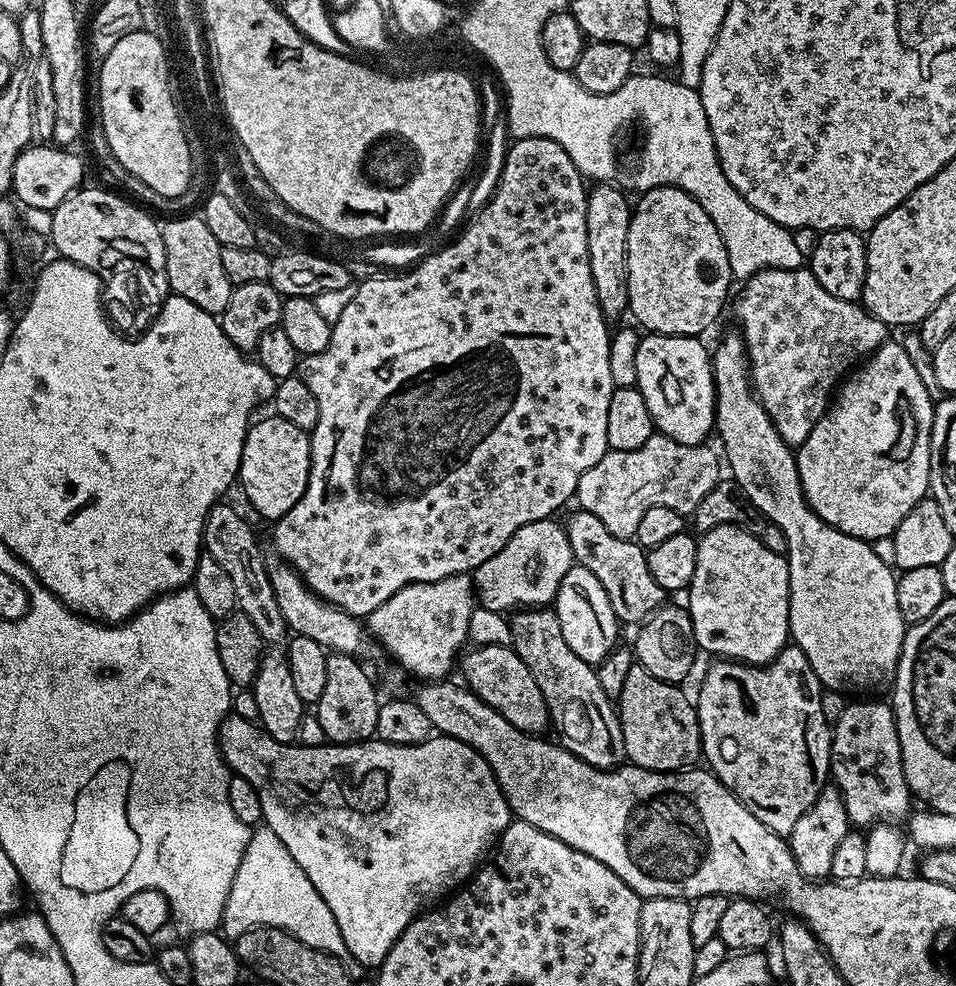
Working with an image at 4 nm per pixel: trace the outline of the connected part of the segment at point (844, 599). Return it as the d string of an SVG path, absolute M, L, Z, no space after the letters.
M739 334L733 336L724 336L717 346L716 352L711 353L712 373L714 374L714 382L716 383L716 426L715 435L720 435L720 440L724 443L724 452L722 448L722 456L726 461L726 468L730 471L731 479L735 480L737 486L746 494L746 498L750 498L750 502L756 509L764 515L765 521L774 526L778 526L778 530L782 530L782 534L786 534L786 546L788 547L788 577L790 578L790 614L788 615L788 631L790 640L795 647L802 650L802 654L806 654L806 662L810 662L810 666L814 670L814 674L818 674L821 685L825 689L833 692L842 692L845 694L872 694L875 688L887 689L889 685L896 679L896 663L900 661L900 651L902 650L902 642L906 625L902 614L898 610L898 594L896 593L896 577L897 573L893 571L889 564L881 562L878 554L874 554L871 543L867 540L859 540L850 534L840 532L834 526L830 526L819 516L819 514L808 505L808 499L804 496L802 490L802 482L798 474L798 466L796 465L796 453L789 448L788 444L780 435L774 426L774 422L770 422L770 414L766 414L766 410L762 406L762 402L756 397L756 391L752 389L752 378L748 366L748 355L744 349L744 337Z

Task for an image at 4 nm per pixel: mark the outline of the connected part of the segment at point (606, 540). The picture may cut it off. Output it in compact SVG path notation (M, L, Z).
M586 511L569 515L564 524L564 533L568 535L573 561L579 567L590 570L590 574L602 582L602 590L606 590L610 606L614 606L614 614L621 625L639 625L665 603L664 588L654 582L645 549L635 539L623 540L610 534L610 530L606 530L606 526L602 526L594 514Z

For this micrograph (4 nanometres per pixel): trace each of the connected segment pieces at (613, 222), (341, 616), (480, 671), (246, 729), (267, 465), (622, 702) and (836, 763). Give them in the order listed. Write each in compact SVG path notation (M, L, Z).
M596 182L588 188L588 201L586 202L586 246L590 258L590 274L594 278L594 294L598 294L598 306L604 311L605 317L625 315L628 312L628 235L630 234L630 218L632 217L633 205L616 189L617 185L612 182Z
M269 555L267 565L270 583L274 588L282 618L295 635L314 638L314 642L321 644L329 653L345 652L348 656L360 654L360 651L370 644L365 625L357 617L351 616L332 604L327 604L322 597L314 595L304 584L304 579L279 556Z
M509 645L472 646L463 653L462 664L463 660L463 683L471 688L475 696L482 698L482 702L498 710L498 714L502 714L506 722L529 734L543 733L543 728L549 727L548 707L538 690L538 682L534 682L534 674L530 674L526 662L522 662L522 658L518 658L516 651Z
M229 714L220 723L219 746L231 771L237 776L246 778L246 782L250 782L250 786L258 790L258 802L262 802L264 815L263 823L282 840L286 849L290 850L291 857L305 871L306 877L310 878L310 882L314 884L314 889L318 890L326 906L330 906L330 914L334 914L334 922L338 922L338 930L342 930L342 942L346 942L346 950L354 954L356 961L366 970L379 969L380 963L384 961L386 954L390 954L394 942L398 942L406 926L410 926L410 922L429 906L443 901L449 893L459 889L477 871L481 863L480 855L484 851L487 853L495 845L510 822L508 803L490 766L473 748L449 736L436 734L422 741L421 744L388 744L384 740L375 738L366 740L362 744L331 742L320 745L306 745L301 742L283 744L270 738L270 734L253 721Z
M269 414L265 420L258 420L249 427L244 439L238 484L244 487L244 496L252 503L253 510L275 522L300 501L306 490L312 465L312 441L309 433L298 430L298 426L281 416Z
M633 663L630 674L626 674L626 686L622 686L622 694L618 697L618 715L625 757L636 767L651 772L678 772L695 765L701 759L700 723L696 717L696 705L682 689L680 684L654 678L650 670L638 663Z
M856 698L845 703L842 714L831 725L832 729L832 767L830 780L842 794L842 802L846 806L849 825L860 830L868 830L876 824L900 822L909 815L908 796L910 789L904 773L902 762L902 746L898 738L896 713L892 711L891 703L876 698Z

